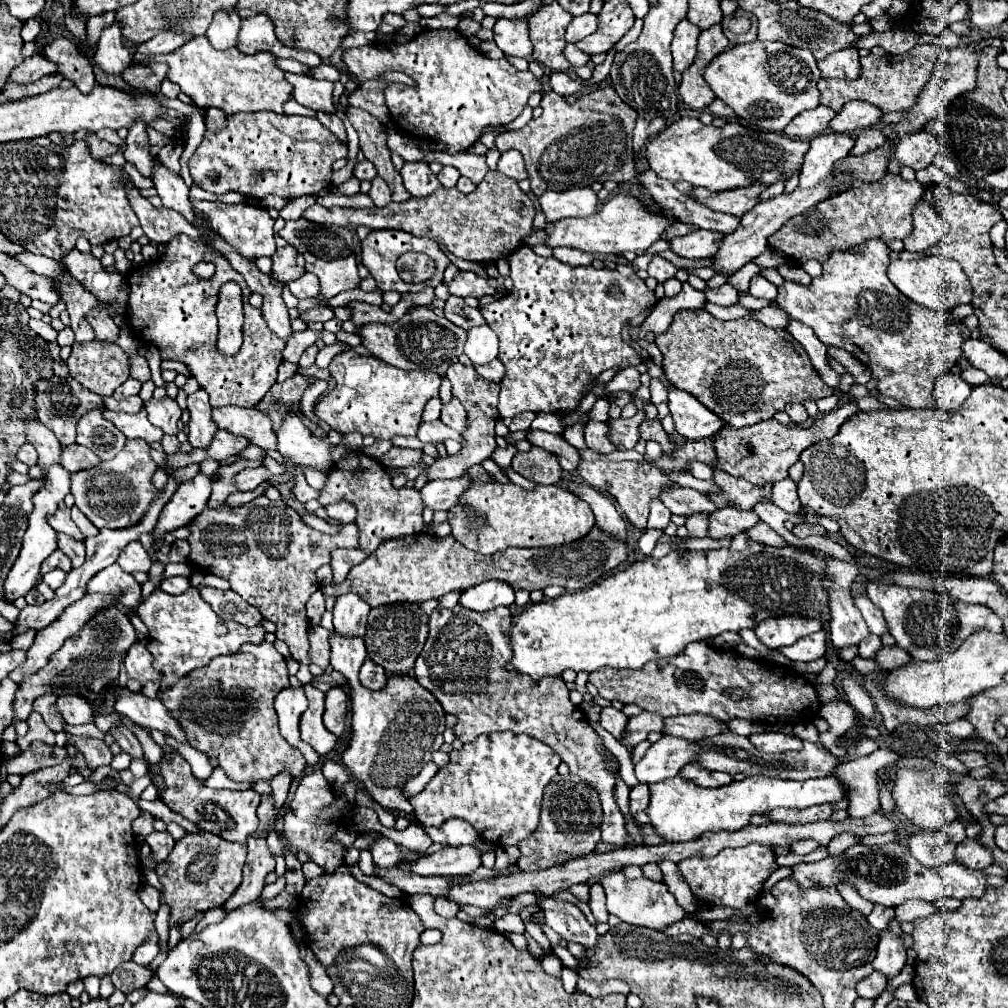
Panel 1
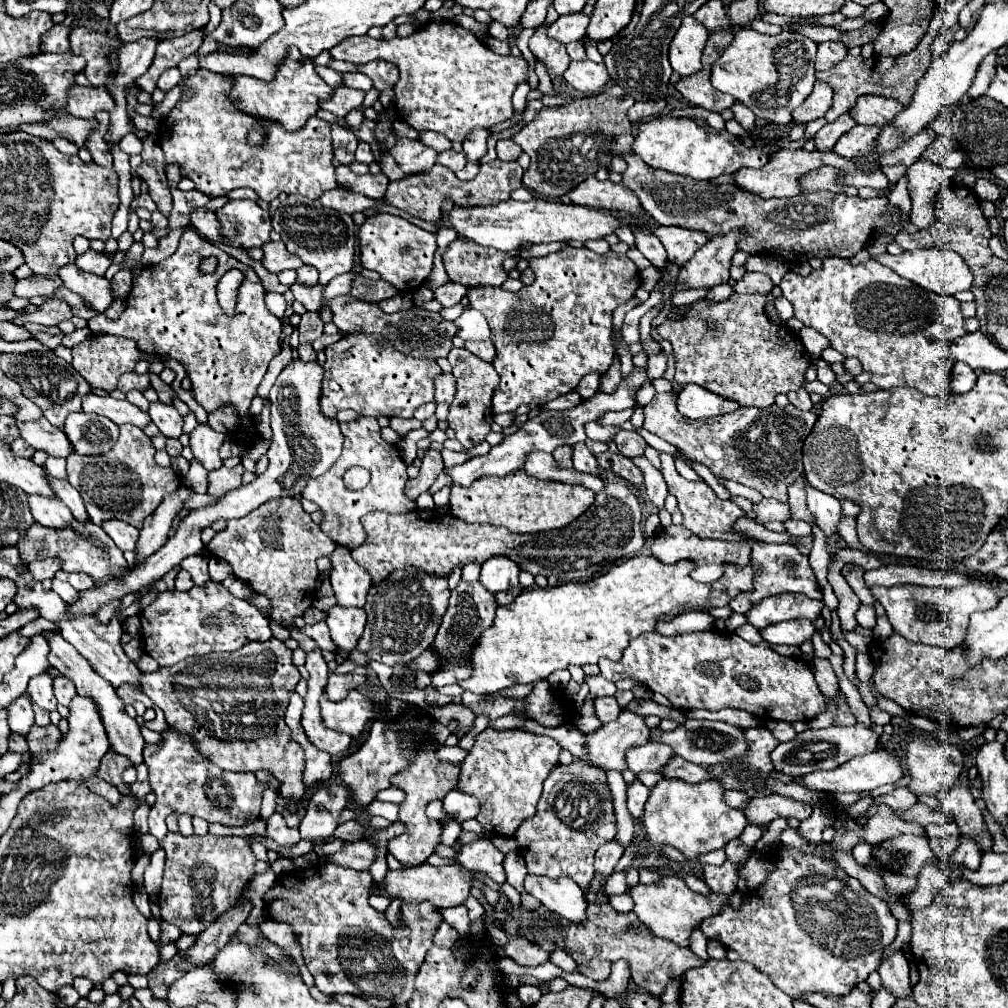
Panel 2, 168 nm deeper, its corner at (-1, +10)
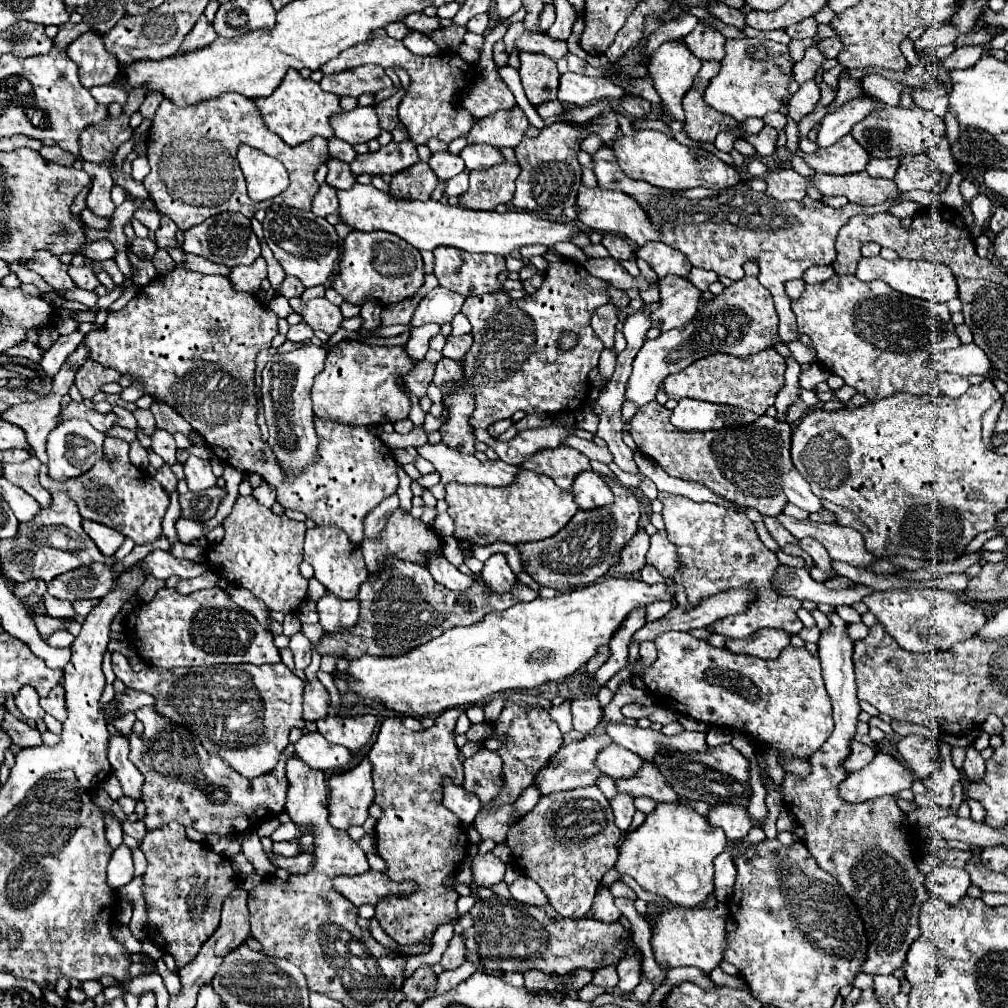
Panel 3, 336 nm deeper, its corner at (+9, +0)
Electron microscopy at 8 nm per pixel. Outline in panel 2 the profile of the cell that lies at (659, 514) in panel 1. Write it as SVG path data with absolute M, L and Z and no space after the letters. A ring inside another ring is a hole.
M644 455L632 457L632 461L634 461L634 465L640 467L640 471L642 471L642 475L644 475L644 487L646 487L646 493L648 493L650 501L652 501L658 509L662 509L662 507L664 507L664 499L666 499L666 495L668 495L668 489L666 489L666 483L664 483L662 473L660 473Z

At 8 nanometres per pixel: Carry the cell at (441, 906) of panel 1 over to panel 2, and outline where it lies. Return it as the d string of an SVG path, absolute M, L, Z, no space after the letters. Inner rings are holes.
M464 905L442 909L442 917L444 917L446 923L450 923L458 931L460 937L462 935L468 935L468 931L470 931L470 917L468 917Z

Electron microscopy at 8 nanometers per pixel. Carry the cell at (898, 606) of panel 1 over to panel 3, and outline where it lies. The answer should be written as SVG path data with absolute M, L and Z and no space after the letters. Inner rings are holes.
M890 589L890 591L874 591L872 595L862 599L868 609L876 615L878 623L896 639L896 643L914 653L924 651L946 651L954 643L964 641L976 633L976 627L986 623L986 615L982 609L962 603L956 593L942 589Z

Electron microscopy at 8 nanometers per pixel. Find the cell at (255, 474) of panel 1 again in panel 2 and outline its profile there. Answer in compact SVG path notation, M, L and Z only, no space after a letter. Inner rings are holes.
M236 465L234 469L220 467L216 471L210 471L206 493L212 495L212 497L222 497L224 493L228 493L232 489L238 489L242 485L242 473L244 473L242 465Z

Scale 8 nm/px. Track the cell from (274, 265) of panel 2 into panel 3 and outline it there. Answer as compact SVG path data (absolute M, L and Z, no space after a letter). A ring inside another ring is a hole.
M258 257L248 267L234 267L232 273L230 273L230 279L232 279L232 285L238 291L256 293L260 289L262 279L266 279L266 261L264 261L264 257Z

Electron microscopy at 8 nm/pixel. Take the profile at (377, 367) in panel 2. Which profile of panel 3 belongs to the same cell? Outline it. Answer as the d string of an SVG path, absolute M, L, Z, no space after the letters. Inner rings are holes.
M342 341L328 351L326 365L314 379L314 415L348 425L384 425L406 419L412 401L406 393L404 377L416 367L404 347L382 347L366 341Z

